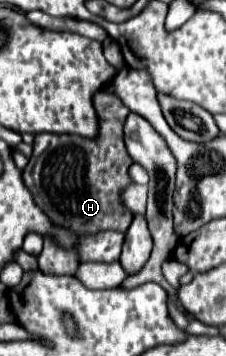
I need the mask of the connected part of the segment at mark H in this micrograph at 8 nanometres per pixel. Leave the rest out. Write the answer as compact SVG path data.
M98 92L94 106L100 118L100 134L96 140L76 134L38 134L34 138L34 154L24 168L24 182L34 194L36 204L52 218L52 222L74 230L76 234L94 234L100 230L126 232L132 212L120 204L120 192L132 182L128 170L134 160L124 146L124 120L130 110L116 94Z

